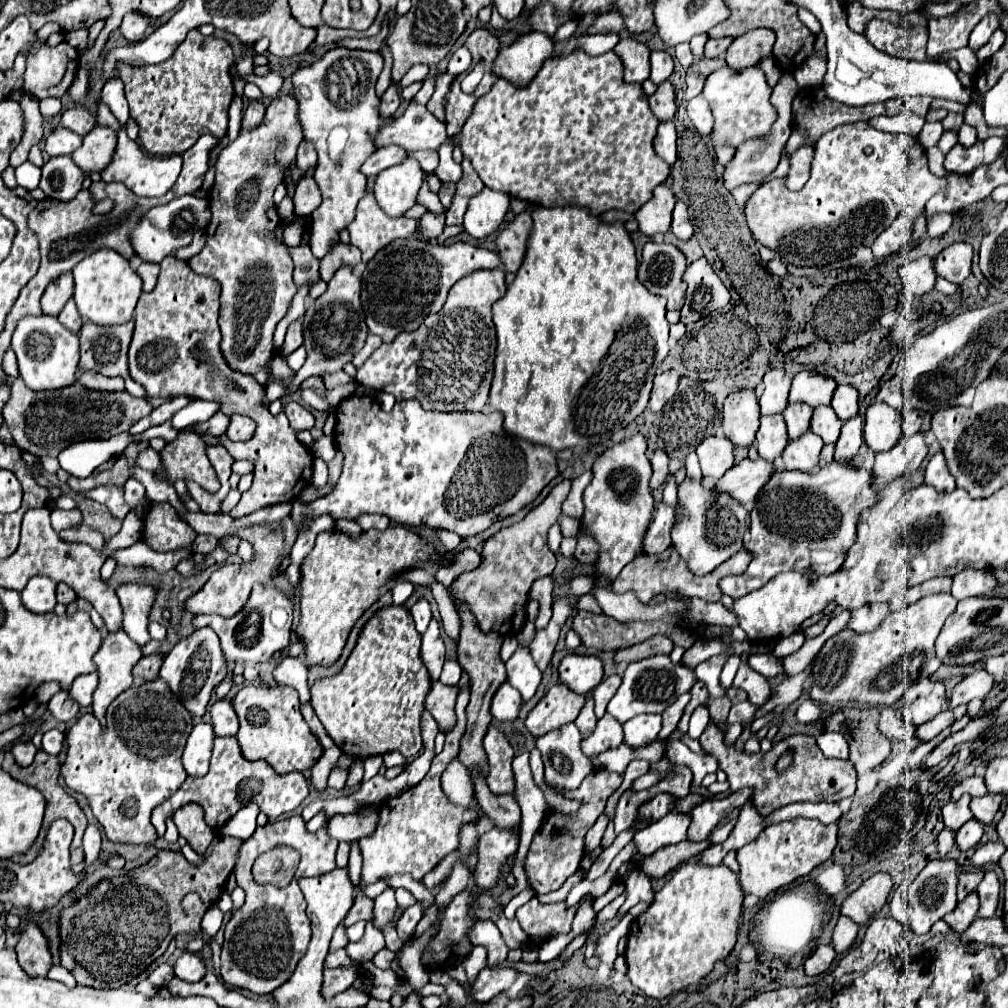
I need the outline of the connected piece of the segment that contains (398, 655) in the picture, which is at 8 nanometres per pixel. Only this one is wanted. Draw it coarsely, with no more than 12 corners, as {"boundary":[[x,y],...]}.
{"boundary":[[405,607],[361,631],[311,705],[351,759],[421,751],[431,687]]}

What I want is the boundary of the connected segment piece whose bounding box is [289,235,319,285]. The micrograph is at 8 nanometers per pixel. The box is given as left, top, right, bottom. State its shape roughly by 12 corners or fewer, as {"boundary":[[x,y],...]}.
{"boundary":[[307,239],[289,249],[297,285],[319,281],[319,259],[313,259]]}

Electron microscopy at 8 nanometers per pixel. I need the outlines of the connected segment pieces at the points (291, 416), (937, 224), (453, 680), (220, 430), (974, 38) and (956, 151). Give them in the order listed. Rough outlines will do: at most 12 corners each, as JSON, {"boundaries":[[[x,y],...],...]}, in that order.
{"boundaries":[[[287,403],[285,415],[295,431],[311,429],[315,417],[299,403]],[[951,213],[927,215],[927,235],[941,237],[953,223]],[[445,661],[439,679],[443,685],[459,683],[459,663]],[[215,413],[209,421],[199,423],[201,433],[219,437],[229,427],[225,413]],[[995,13],[985,17],[975,25],[969,47],[973,51],[989,41],[999,27]],[[983,143],[955,145],[945,155],[951,173],[973,173],[983,165]]]}

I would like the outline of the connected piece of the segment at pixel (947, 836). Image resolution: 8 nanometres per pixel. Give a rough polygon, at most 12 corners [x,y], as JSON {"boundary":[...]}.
{"boundary":[[949,829],[937,835],[937,851],[945,855],[955,845],[955,833]]}

